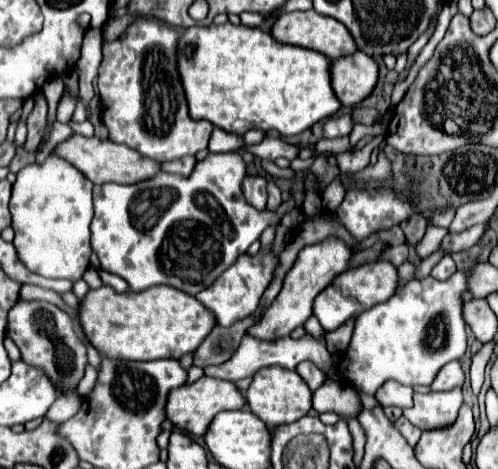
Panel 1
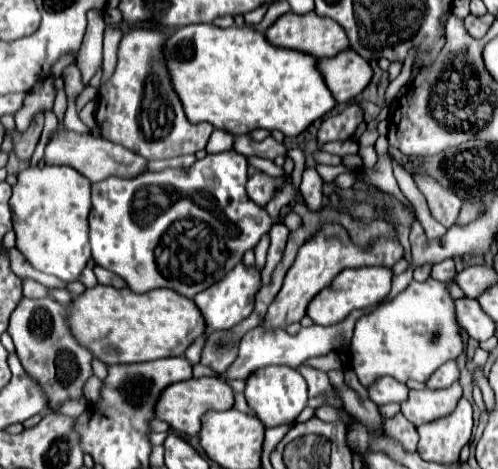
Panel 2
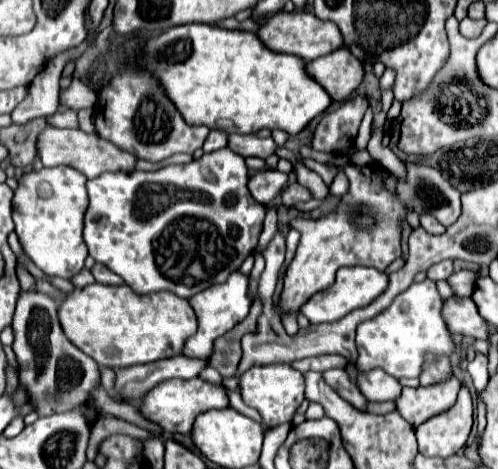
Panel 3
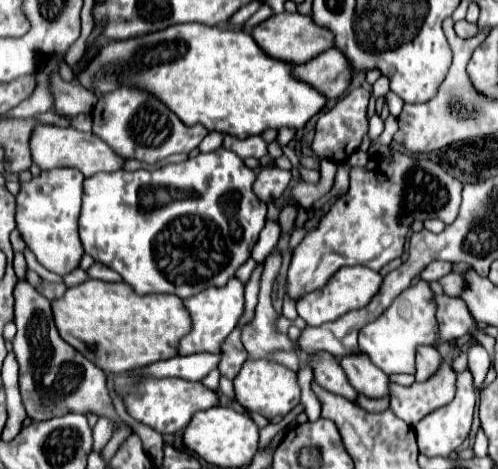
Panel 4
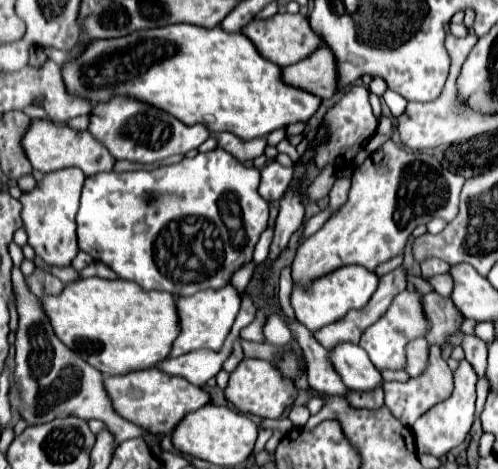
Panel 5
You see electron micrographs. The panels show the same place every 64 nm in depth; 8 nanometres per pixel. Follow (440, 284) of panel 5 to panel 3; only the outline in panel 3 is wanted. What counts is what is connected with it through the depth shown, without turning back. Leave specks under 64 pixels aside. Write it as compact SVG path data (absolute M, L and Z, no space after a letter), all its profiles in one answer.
M460 270L460 272L454 272L446 282L450 284L454 296L472 296L474 292L474 284L476 284L476 278L480 278L478 272L468 272L468 270Z

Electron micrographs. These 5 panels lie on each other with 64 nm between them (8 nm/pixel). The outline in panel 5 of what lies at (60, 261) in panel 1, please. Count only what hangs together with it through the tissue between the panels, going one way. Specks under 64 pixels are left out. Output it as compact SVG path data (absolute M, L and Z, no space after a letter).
M62 168L44 176L42 182L28 194L22 194L20 202L24 206L22 220L28 232L28 244L40 254L50 266L70 266L74 256L78 254L76 244L76 212L80 202L80 192L86 176L80 168Z

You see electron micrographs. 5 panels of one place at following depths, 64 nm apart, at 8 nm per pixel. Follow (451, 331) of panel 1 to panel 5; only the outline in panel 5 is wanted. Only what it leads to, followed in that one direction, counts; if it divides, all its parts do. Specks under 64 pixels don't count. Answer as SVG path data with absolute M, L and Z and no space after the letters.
M404 290L392 300L386 314L376 324L372 324L368 330L364 330L360 346L368 352L368 358L378 370L384 370L384 368L402 370L406 362L406 354L404 354L406 344L414 338L424 336L426 330L428 330L428 320L424 318L424 312L422 312L422 296L418 292Z

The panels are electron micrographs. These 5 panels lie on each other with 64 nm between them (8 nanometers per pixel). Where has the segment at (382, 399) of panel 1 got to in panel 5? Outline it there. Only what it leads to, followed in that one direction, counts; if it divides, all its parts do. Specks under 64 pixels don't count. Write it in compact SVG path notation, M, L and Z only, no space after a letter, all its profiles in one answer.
M352 342L336 344L336 348L328 350L332 368L338 372L342 382L350 390L374 390L382 384L382 376L376 366L370 362L368 354Z

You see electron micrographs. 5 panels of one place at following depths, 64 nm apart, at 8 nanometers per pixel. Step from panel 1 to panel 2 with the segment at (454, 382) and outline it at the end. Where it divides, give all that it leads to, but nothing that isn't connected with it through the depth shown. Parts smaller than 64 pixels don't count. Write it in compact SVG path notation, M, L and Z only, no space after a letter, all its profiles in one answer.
M448 360L448 362L444 362L444 364L426 380L426 386L428 386L428 388L446 388L446 386L450 386L452 382L456 382L458 376L460 376L460 372L458 372L456 362L454 362L454 360Z

